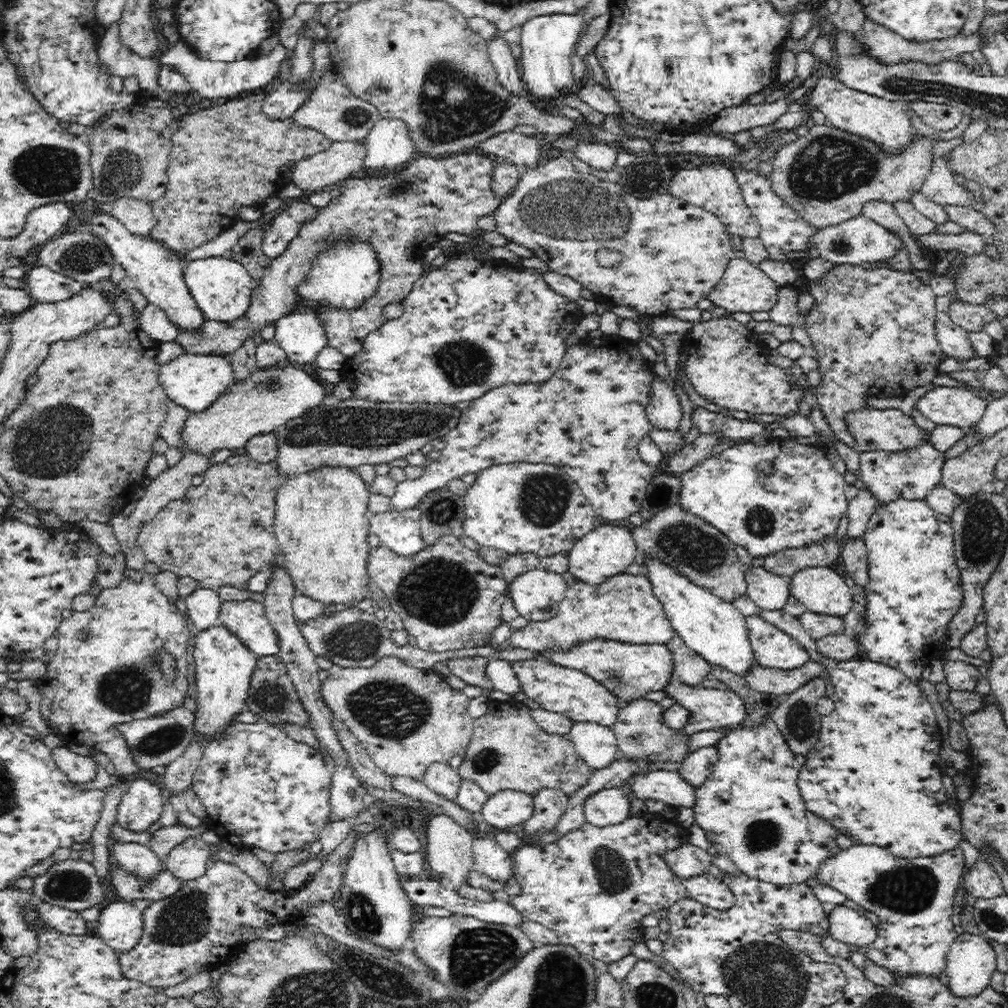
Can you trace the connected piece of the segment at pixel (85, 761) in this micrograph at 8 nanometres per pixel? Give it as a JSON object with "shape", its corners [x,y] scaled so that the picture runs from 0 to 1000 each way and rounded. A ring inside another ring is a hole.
{"shape":[[[63,740],[55,741],[51,746],[56,760],[69,775],[89,777],[95,772],[98,758],[91,751],[76,748]]]}

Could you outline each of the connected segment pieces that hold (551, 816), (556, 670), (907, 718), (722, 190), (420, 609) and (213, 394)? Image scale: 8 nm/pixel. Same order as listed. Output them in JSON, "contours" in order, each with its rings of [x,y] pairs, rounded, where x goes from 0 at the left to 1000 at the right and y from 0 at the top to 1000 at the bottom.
{"contours":[[[[541,781],[527,788],[528,810],[520,815],[519,820],[523,825],[537,828],[550,824],[560,806],[564,789],[556,782]]],[[[530,654],[510,657],[508,662],[522,690],[534,696],[541,704],[561,708],[568,718],[587,717],[606,722],[611,717],[614,702],[617,700],[616,694],[601,680],[583,669]]],[[[777,604],[767,606],[755,606],[754,611],[759,612],[764,616],[764,619],[771,621],[774,625],[780,627],[785,632],[800,644],[800,648],[806,656],[812,656],[812,660],[816,663],[816,670],[827,682],[825,688],[825,696],[827,697],[827,705],[819,710],[814,710],[814,720],[812,728],[812,735],[808,736],[808,740],[800,746],[800,756],[794,760],[790,770],[790,777],[796,796],[800,799],[800,804],[808,809],[808,812],[817,813],[817,816],[823,816],[823,820],[827,823],[835,825],[837,829],[843,830],[843,835],[848,838],[869,838],[875,841],[880,841],[887,849],[891,850],[911,850],[911,849],[927,849],[928,846],[937,845],[938,841],[950,838],[954,831],[953,825],[953,809],[948,802],[948,795],[943,794],[938,790],[937,780],[935,780],[936,759],[933,756],[933,739],[936,732],[929,717],[927,702],[921,695],[920,690],[912,683],[909,677],[901,674],[893,665],[885,663],[882,660],[865,656],[857,651],[846,653],[841,656],[829,655],[826,652],[821,652],[813,647],[811,635],[808,635],[798,625],[797,619],[790,612],[778,608]]],[[[696,163],[692,167],[673,169],[665,179],[664,191],[712,214],[724,234],[752,235],[753,218],[739,202],[729,171],[716,163]]],[[[440,530],[408,550],[391,548],[377,539],[365,544],[362,563],[366,573],[380,585],[388,603],[398,611],[401,623],[413,633],[413,642],[421,647],[442,649],[446,645],[480,642],[486,638],[490,625],[500,619],[496,605],[502,597],[504,576],[495,562],[482,560],[450,531]]],[[[178,351],[173,357],[162,361],[157,367],[157,380],[167,399],[187,408],[187,411],[199,410],[210,404],[231,382],[228,358],[214,352]]]]}

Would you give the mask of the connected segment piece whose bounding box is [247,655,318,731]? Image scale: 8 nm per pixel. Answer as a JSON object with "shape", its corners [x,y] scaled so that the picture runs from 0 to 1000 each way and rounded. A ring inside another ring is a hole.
{"shape":[[[275,650],[258,652],[249,673],[245,702],[252,709],[257,710],[258,714],[279,723],[290,718],[311,725],[315,722],[311,708],[308,704],[304,704],[304,700],[299,696],[296,684],[292,682],[284,661]]]}

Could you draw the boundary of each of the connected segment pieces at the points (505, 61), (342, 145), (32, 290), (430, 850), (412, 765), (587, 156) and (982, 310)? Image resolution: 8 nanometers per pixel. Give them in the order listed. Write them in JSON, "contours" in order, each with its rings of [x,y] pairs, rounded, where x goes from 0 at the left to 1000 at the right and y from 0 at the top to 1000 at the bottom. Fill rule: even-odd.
{"contours":[[[[493,29],[486,38],[482,38],[482,48],[490,67],[493,68],[494,79],[500,86],[516,95],[524,95],[522,87],[518,85],[518,78],[515,77],[512,57],[506,52],[498,31]]],[[[341,139],[332,141],[325,149],[317,151],[313,155],[304,158],[302,162],[295,163],[290,167],[291,178],[288,182],[292,183],[301,192],[313,191],[325,185],[338,183],[342,178],[346,178],[348,173],[357,171],[363,167],[364,147],[361,139]]],[[[36,262],[25,272],[24,277],[24,286],[30,296],[40,301],[66,298],[70,291],[77,290],[85,283],[40,262]]],[[[443,807],[429,809],[423,815],[423,841],[418,844],[423,847],[422,853],[427,857],[428,863],[438,869],[445,869],[451,882],[461,877],[460,869],[469,861],[468,835],[468,824],[458,820]]],[[[384,650],[380,653],[377,653],[375,657],[371,659],[371,661],[367,661],[365,663],[349,663],[349,662],[339,662],[336,660],[331,660],[326,665],[327,671],[318,677],[319,679],[319,691],[324,696],[324,700],[327,704],[331,705],[343,719],[345,719],[345,723],[351,730],[355,732],[355,734],[359,737],[359,740],[364,744],[364,747],[367,749],[371,758],[377,762],[380,767],[385,768],[397,768],[401,770],[406,770],[411,773],[420,773],[421,766],[423,766],[423,760],[425,760],[429,756],[440,756],[444,757],[446,752],[450,752],[452,748],[458,748],[463,744],[463,740],[467,735],[469,729],[469,722],[471,713],[466,710],[466,706],[464,706],[464,698],[466,698],[466,693],[464,690],[458,687],[456,684],[450,684],[440,673],[435,669],[435,667],[431,667],[428,663],[413,663],[407,658],[403,658],[403,656],[399,656],[397,652],[393,652],[391,650]]],[[[577,142],[572,145],[571,155],[577,161],[589,168],[589,171],[599,170],[599,172],[610,169],[613,165],[614,148],[603,142]]],[[[944,299],[939,312],[944,320],[954,324],[960,330],[975,328],[986,317],[982,305],[953,299]]]]}

